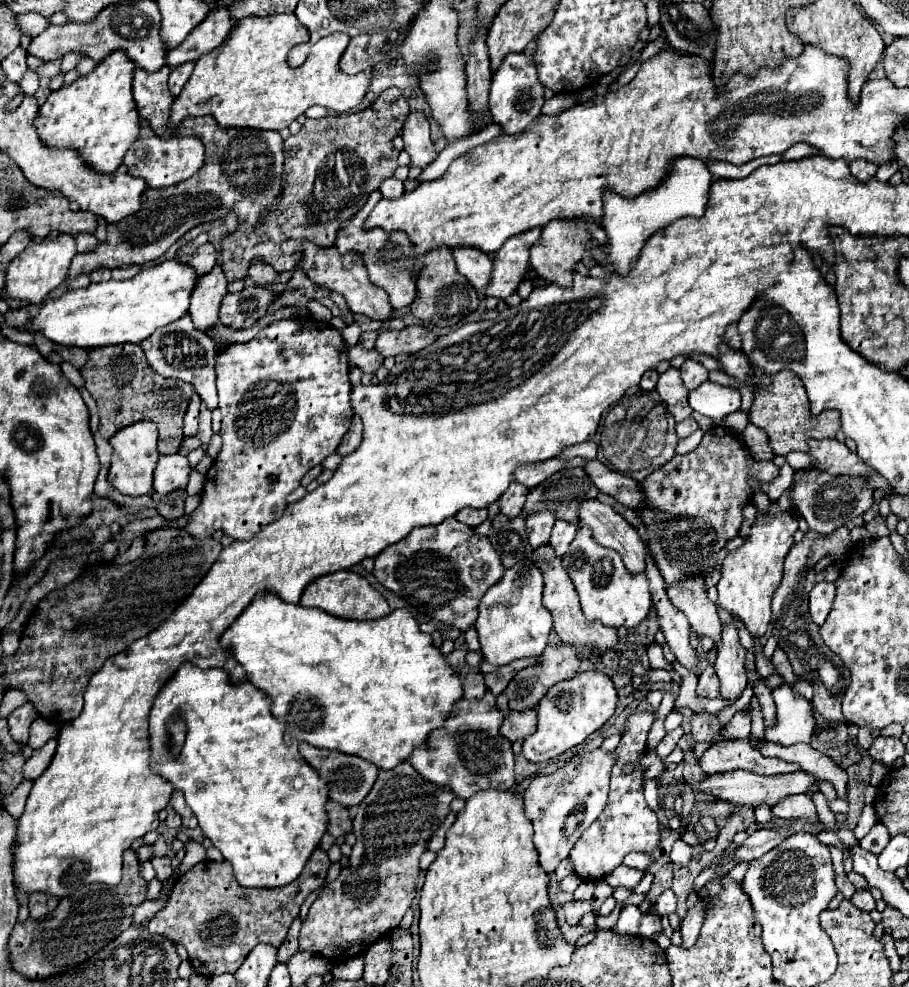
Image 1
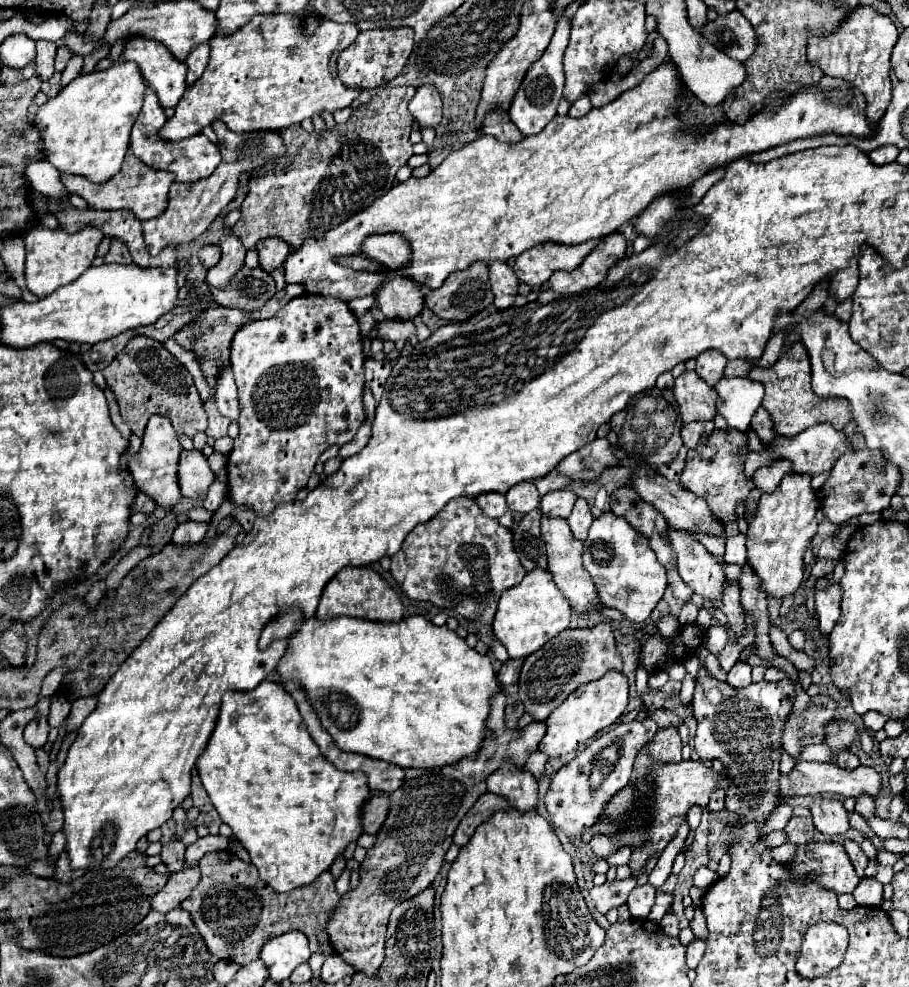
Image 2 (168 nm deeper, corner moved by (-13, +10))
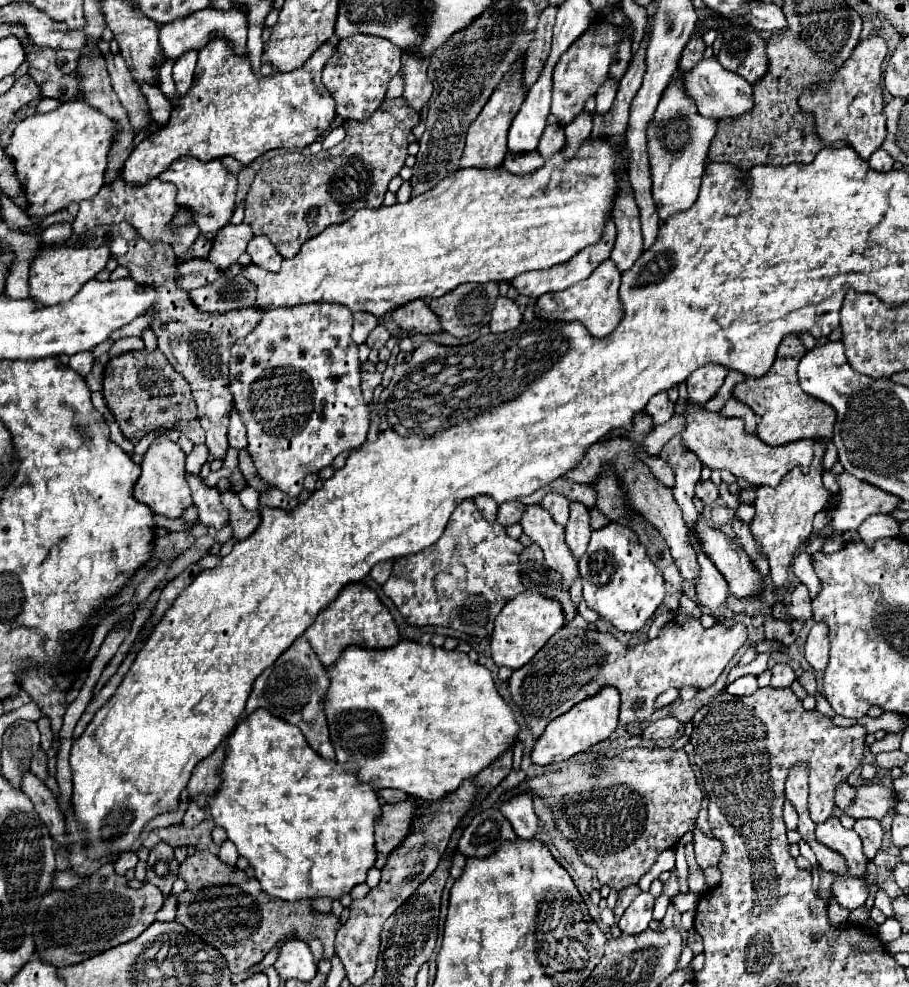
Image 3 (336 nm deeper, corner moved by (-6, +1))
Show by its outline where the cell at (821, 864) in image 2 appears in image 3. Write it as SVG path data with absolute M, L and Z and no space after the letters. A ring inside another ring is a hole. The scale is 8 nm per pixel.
M836 875L832 885L830 885L830 891L834 895L834 899L846 907L846 909L856 909L856 907L862 907L866 897L868 897L868 891L866 887L860 883L860 879L856 877L842 877L842 875Z

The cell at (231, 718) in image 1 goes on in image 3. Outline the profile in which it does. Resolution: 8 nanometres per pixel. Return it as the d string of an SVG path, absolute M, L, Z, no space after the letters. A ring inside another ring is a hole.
M258 709L258 711L250 713L228 735L226 759L218 769L218 775L220 775L220 785L218 785L216 795L210 799L212 819L214 819L214 823L218 827L222 827L226 831L228 839L236 845L238 853L248 859L250 867L254 869L254 877L260 881L262 891L266 895L278 897L278 899L284 899L284 901L300 901L300 899L308 899L308 897L310 899L316 899L316 897L340 899L342 893L348 893L354 885L366 881L366 873L368 873L370 867L374 867L374 859L376 859L376 851L374 851L374 819L378 817L378 811L380 811L378 795L374 793L370 783L364 783L364 781L356 779L356 775L354 775L354 771L350 771L350 767L340 767L336 761L322 759L318 753L314 753L296 725L288 725L286 721L282 721L280 717L276 717L276 715L272 715L270 711L264 711L264 709Z

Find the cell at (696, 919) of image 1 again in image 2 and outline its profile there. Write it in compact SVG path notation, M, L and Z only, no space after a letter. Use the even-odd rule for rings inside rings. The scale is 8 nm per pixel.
M695 938L695 940L687 946L687 968L695 970L697 964L699 964L699 960L701 960L701 956L703 956L703 952L705 952L705 942L699 940L699 938Z

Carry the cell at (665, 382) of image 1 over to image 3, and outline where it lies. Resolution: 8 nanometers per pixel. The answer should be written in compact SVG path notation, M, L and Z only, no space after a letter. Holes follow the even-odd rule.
M688 401L684 407L686 425L680 433L682 445L690 449L706 467L710 469L728 469L738 479L746 479L752 485L768 485L774 487L780 483L780 479L792 471L794 467L800 467L804 473L808 473L810 463L814 459L814 445L816 439L798 439L780 447L770 447L762 443L756 435L748 435L744 431L744 421L738 417L722 417L720 413L706 411L700 403Z

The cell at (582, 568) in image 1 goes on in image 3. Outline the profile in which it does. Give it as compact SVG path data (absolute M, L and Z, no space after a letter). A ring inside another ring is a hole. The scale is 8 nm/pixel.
M608 523L606 527L592 533L586 553L578 559L584 601L600 617L608 619L618 631L638 631L654 615L664 599L664 579L656 565L646 557L644 545L638 541L636 533L624 525ZM610 567L608 581L602 583L602 571Z

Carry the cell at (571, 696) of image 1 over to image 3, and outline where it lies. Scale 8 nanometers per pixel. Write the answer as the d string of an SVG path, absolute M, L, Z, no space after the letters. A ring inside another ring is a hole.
M602 687L596 695L580 701L570 711L560 715L558 719L550 721L540 739L536 741L532 749L532 761L536 765L548 765L564 761L576 753L586 751L590 745L596 745L598 741L604 741L610 737L610 733L618 725L618 711L620 711L620 695L616 687Z

